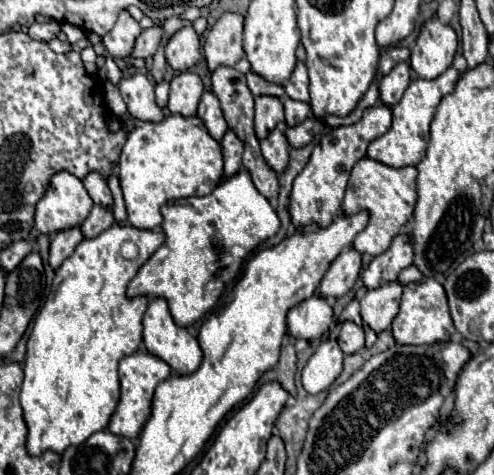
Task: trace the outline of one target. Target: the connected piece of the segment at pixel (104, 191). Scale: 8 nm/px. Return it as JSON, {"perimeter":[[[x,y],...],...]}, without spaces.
{"perimeter":[[[97,172],[89,174],[89,176],[83,180],[83,184],[85,184],[87,194],[91,196],[91,200],[93,200],[97,206],[103,206],[103,208],[113,210],[113,196],[111,196],[111,190],[109,190],[107,182],[105,182]]]}

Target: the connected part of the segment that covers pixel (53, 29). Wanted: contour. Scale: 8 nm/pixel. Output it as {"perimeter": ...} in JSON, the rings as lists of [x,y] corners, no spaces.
{"perimeter":[[[51,20],[51,22],[45,22],[45,24],[33,24],[33,26],[29,26],[29,36],[31,38],[35,38],[35,40],[43,40],[43,42],[49,42],[49,40],[53,40],[53,38],[57,38],[57,34],[61,32],[61,24],[59,22],[55,22],[55,20]]]}

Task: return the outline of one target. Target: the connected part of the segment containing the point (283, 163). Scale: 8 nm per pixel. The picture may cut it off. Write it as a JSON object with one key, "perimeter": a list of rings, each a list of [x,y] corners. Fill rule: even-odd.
{"perimeter":[[[275,128],[275,132],[271,132],[271,136],[267,136],[267,140],[261,140],[261,152],[263,152],[269,168],[275,174],[283,174],[287,170],[289,144],[279,128]]]}

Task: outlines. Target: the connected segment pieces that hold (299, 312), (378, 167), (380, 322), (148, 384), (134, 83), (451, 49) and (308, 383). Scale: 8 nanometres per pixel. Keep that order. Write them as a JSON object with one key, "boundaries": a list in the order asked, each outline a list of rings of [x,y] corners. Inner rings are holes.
{"boundaries":[[[[311,296],[297,306],[293,306],[287,314],[287,332],[293,338],[317,340],[329,332],[333,322],[333,308],[321,296]]],[[[371,158],[359,160],[351,170],[351,178],[349,178],[345,198],[341,204],[341,210],[347,216],[357,214],[361,210],[369,212],[367,228],[359,232],[359,236],[355,236],[353,248],[359,254],[369,254],[369,256],[379,256],[381,252],[385,252],[391,240],[399,232],[403,232],[405,224],[411,220],[415,202],[417,202],[417,168],[413,166],[389,168]]],[[[399,280],[369,290],[361,298],[361,316],[365,324],[369,324],[375,332],[387,330],[391,326],[391,320],[399,312],[401,292],[403,292],[403,284]]],[[[135,352],[131,356],[125,356],[119,362],[119,378],[121,378],[121,398],[115,408],[115,412],[109,418],[107,430],[117,436],[125,436],[129,440],[139,436],[139,428],[143,428],[143,420],[147,420],[147,408],[151,408],[151,396],[155,388],[171,376],[171,368],[155,358],[149,352]]],[[[143,74],[127,76],[119,82],[119,90],[133,118],[143,122],[159,122],[165,118],[163,108],[159,108],[155,102],[153,84],[147,80],[147,76]]],[[[437,16],[423,24],[415,48],[411,50],[409,66],[425,80],[441,76],[453,62],[457,52],[457,34],[451,26],[441,24]]],[[[323,340],[303,368],[303,388],[311,394],[327,390],[343,370],[343,352],[337,340]]]]}

